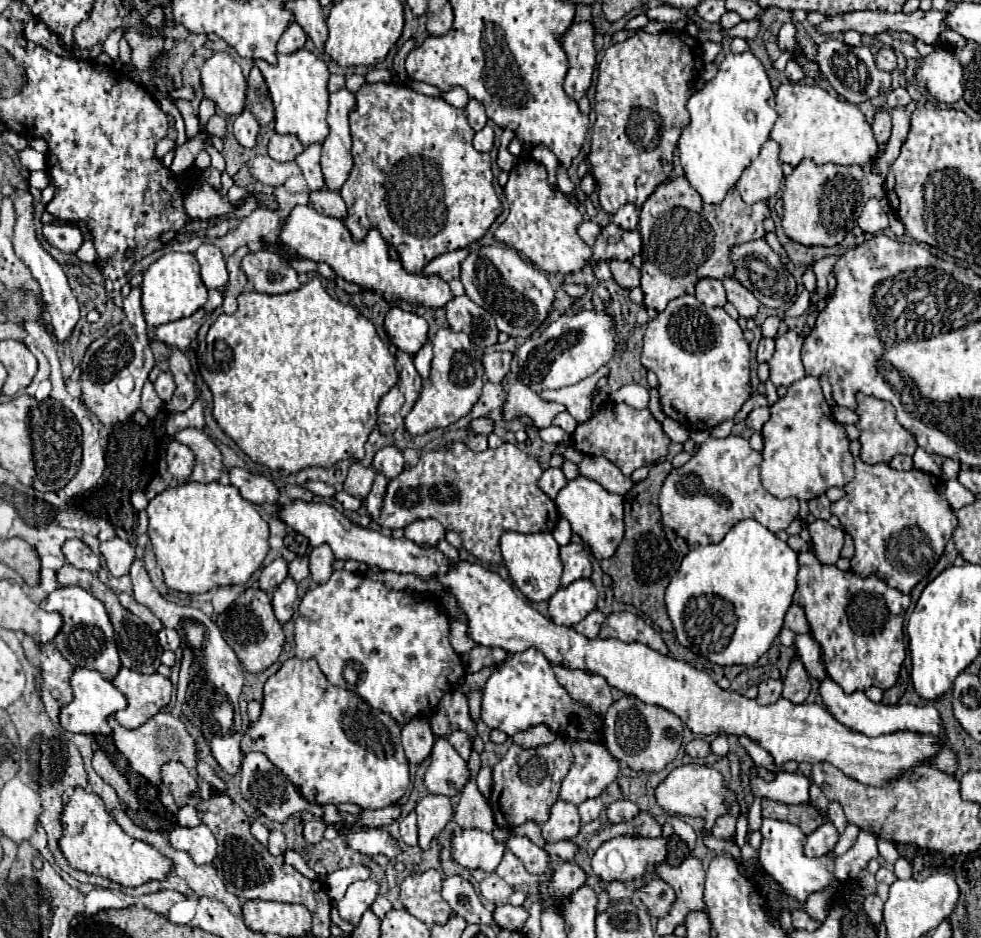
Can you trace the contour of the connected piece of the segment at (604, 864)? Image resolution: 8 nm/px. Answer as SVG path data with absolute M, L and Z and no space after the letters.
M614 837L604 841L598 851L592 857L592 869L598 879L610 883L610 881L644 881L646 877L654 875L654 867L658 863L664 863L668 859L668 841L664 837L648 839L648 837Z

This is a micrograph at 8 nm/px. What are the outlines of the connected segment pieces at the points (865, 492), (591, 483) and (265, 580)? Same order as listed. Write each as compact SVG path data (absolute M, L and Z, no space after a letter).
M858 441L850 443L850 453L854 455L856 475L842 487L844 497L832 503L832 513L854 539L856 553L850 559L852 571L860 577L874 573L890 587L910 593L938 563L948 537L958 527L956 513L944 497L944 481L918 469L896 471L886 463L866 465L858 457Z
M578 475L576 479L568 481L564 489L554 499L558 505L558 511L562 517L566 517L572 525L572 531L580 535L580 539L590 545L592 555L600 561L606 557L612 557L618 543L624 535L624 497L608 493L600 483L594 479L586 479L584 475Z
M276 559L270 565L262 569L260 575L260 589L266 593L272 593L288 575L288 563L284 559Z

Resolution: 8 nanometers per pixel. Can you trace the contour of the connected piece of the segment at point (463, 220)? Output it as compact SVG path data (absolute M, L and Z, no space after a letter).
M364 83L356 91L356 107L350 113L350 135L354 167L340 189L348 207L344 225L354 241L360 241L370 227L380 229L408 273L420 273L426 263L446 251L472 245L502 213L492 185L490 155L472 147L474 129L464 109L450 107L440 97L420 95L400 83Z

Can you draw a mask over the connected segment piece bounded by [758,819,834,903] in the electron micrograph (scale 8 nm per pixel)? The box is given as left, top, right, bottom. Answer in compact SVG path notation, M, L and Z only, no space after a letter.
M762 819L762 847L758 851L758 861L762 865L762 869L782 885L782 889L796 897L800 903L806 901L806 897L814 891L824 889L828 883L832 883L832 873L834 873L834 859L830 855L818 857L818 859L808 859L802 853L806 835L784 821L776 821L776 819Z

